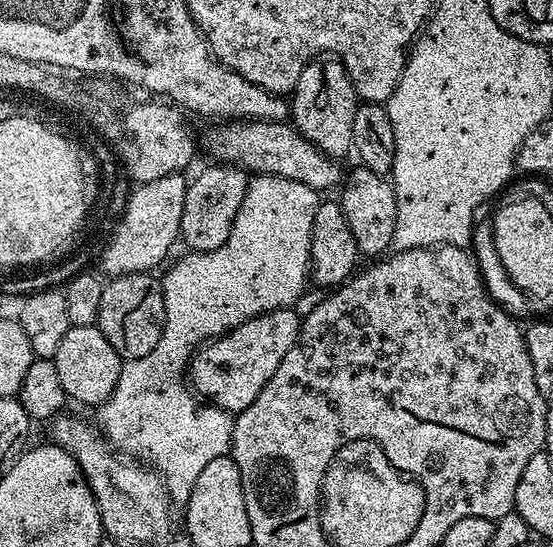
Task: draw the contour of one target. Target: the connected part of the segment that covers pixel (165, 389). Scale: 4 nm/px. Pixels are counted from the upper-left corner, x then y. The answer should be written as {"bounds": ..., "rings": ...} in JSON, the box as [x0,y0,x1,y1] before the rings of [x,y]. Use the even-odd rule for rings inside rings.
{"bounds":[95,175,319,505],"rings":[[[253,175],[252,178],[248,180],[246,195],[243,197],[242,204],[239,205],[238,212],[235,213],[230,235],[226,241],[224,241],[223,245],[219,245],[214,251],[185,253],[185,256],[166,273],[165,279],[162,278],[160,280],[161,292],[163,293],[163,305],[165,306],[165,324],[163,325],[163,333],[159,337],[159,345],[155,345],[155,349],[151,349],[151,353],[147,353],[147,357],[126,359],[122,362],[119,381],[115,385],[111,397],[106,403],[100,404],[99,410],[96,412],[96,414],[98,413],[97,420],[95,420],[96,426],[99,428],[102,436],[107,440],[110,448],[117,453],[126,451],[127,454],[134,455],[134,457],[137,458],[134,460],[140,461],[142,464],[148,465],[152,470],[156,471],[157,474],[164,479],[165,489],[169,492],[170,500],[172,500],[174,504],[184,505],[188,503],[191,497],[191,489],[195,489],[195,481],[199,481],[199,473],[203,473],[203,469],[210,461],[215,461],[215,457],[229,455],[233,445],[234,416],[230,414],[230,412],[224,411],[221,407],[215,407],[211,403],[202,401],[190,390],[186,380],[183,378],[186,374],[189,361],[197,354],[199,348],[206,341],[216,339],[218,335],[226,335],[231,329],[235,329],[239,325],[243,325],[247,321],[251,321],[255,317],[259,317],[268,311],[280,311],[282,309],[292,308],[293,304],[299,301],[299,297],[307,289],[307,280],[309,279],[311,225],[315,221],[315,209],[317,208],[318,202],[319,193],[299,181],[287,181],[287,177],[279,177],[278,175]]]}

